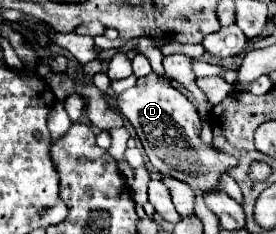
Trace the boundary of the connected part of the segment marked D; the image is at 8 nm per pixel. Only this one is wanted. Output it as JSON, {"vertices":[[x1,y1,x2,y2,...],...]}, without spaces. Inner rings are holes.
{"vertices":[[148,74,136,82,134,88,122,92,116,100,116,106,122,116,126,116,146,154,150,164,180,182,186,182,194,192,220,192,220,176,232,168,232,156,220,154,214,146,208,146,200,140,202,120,194,104,180,94,168,80,160,80,156,74]]}

